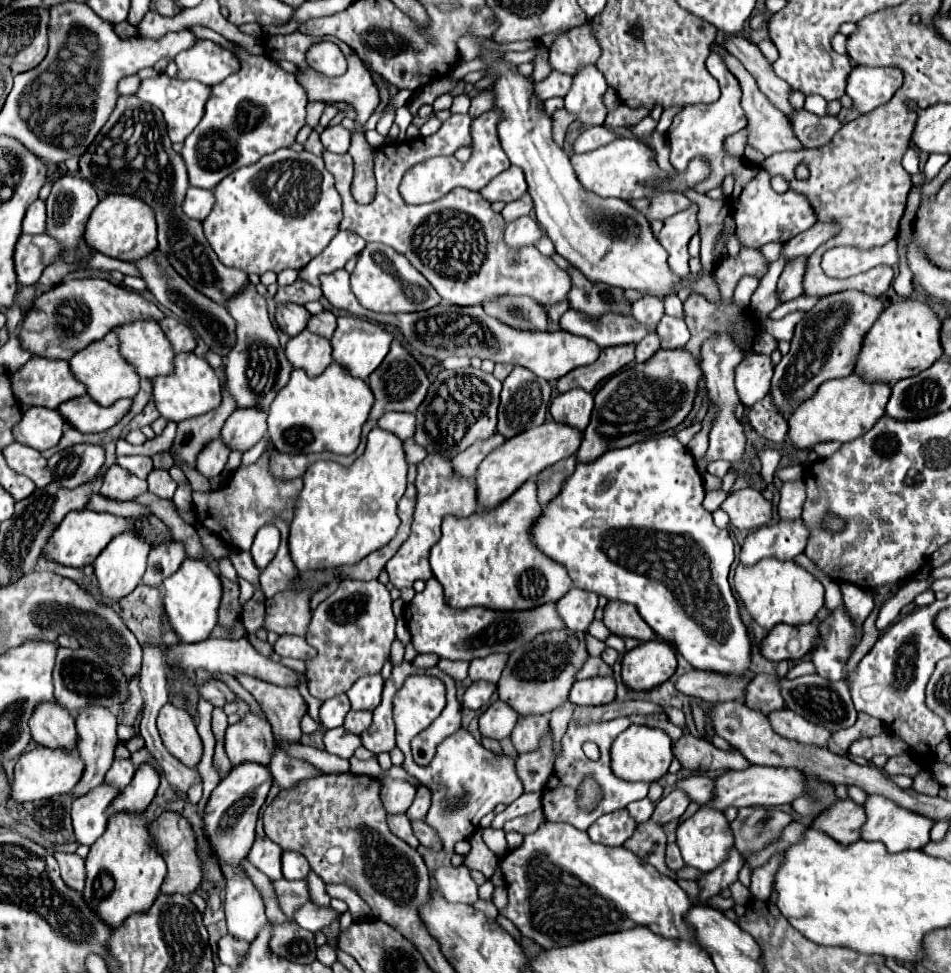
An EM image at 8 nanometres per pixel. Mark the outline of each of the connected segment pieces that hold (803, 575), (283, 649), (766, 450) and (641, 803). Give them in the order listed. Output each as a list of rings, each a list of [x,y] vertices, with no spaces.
[[[763,559],[753,567],[739,565],[735,571],[735,591],[753,619],[765,629],[773,629],[777,623],[809,623],[823,607],[823,585],[793,561]]]
[[[281,635],[275,641],[273,651],[281,657],[293,657],[293,659],[303,659],[303,661],[315,657],[315,649],[309,647],[307,641],[297,635]]]
[[[761,447],[761,449],[757,451],[757,455],[759,455],[761,463],[763,463],[761,477],[763,477],[763,481],[765,481],[767,485],[771,485],[773,473],[775,473],[775,469],[777,469],[777,465],[779,465],[779,459],[781,459],[781,453],[779,453],[775,447]]]
[[[647,797],[639,799],[639,801],[633,801],[631,805],[627,805],[627,811],[631,813],[631,817],[635,821],[647,821],[653,815],[653,809],[655,809],[655,805]]]

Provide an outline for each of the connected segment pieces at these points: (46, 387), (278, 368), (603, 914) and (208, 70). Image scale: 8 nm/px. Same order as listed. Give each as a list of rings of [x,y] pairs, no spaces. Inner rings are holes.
[[[31,357],[21,369],[17,369],[11,375],[11,385],[13,385],[15,397],[21,403],[41,405],[41,407],[49,407],[49,409],[57,409],[63,401],[69,401],[73,397],[81,397],[87,393],[87,387],[79,379],[75,379],[67,361],[43,359],[43,357]]]
[[[249,283],[239,297],[227,301],[227,311],[237,321],[237,345],[225,363],[225,389],[235,399],[239,409],[265,409],[269,411],[271,401],[277,397],[279,389],[289,381],[293,367],[289,365],[281,345],[277,329],[271,325],[267,315],[265,297],[261,297],[255,287]]]
[[[541,823],[535,833],[525,835],[521,847],[501,857],[499,869],[509,893],[509,903],[505,909],[501,909],[501,915],[513,921],[521,935],[533,939],[545,949],[571,945],[605,933],[633,929],[637,925],[649,927],[667,939],[683,939],[699,945],[693,927],[687,923],[691,901],[673,879],[661,875],[653,865],[645,863],[625,847],[607,847],[601,843],[593,843],[585,831],[579,831],[569,823]]]
[[[197,41],[193,49],[179,53],[175,63],[179,69],[177,79],[195,79],[205,85],[215,85],[241,67],[231,51],[225,51],[213,41]]]

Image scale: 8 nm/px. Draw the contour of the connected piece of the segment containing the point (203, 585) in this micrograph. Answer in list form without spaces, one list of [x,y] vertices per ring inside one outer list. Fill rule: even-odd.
[[[185,559],[177,573],[163,581],[163,605],[179,643],[199,643],[211,637],[213,627],[217,625],[217,607],[221,601],[221,581],[219,575],[207,561]]]

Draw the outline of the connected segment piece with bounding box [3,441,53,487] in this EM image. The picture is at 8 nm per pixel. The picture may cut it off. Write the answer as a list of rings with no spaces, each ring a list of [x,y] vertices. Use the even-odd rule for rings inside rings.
[[[15,441],[9,447],[5,447],[3,457],[11,469],[29,477],[37,487],[45,487],[53,481],[51,473],[47,471],[47,459],[43,459],[39,451],[27,447],[23,443]]]

